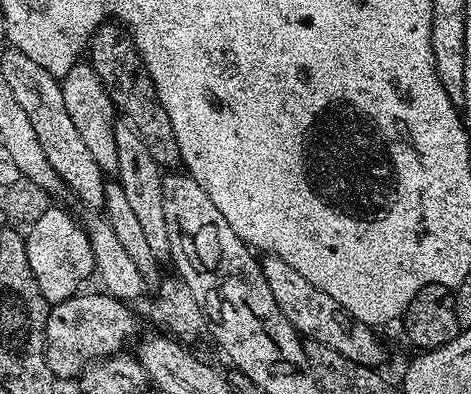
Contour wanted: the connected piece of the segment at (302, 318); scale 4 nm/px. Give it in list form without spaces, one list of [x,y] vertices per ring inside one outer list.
[[[264,256],[261,261],[262,271],[265,281],[273,291],[273,297],[277,301],[281,312],[289,319],[296,331],[304,338],[310,339],[316,345],[333,347],[333,351],[341,351],[345,359],[353,359],[353,363],[358,365],[370,365],[379,367],[384,364],[383,345],[379,342],[379,337],[374,328],[356,321],[355,318],[348,315],[330,295],[325,295],[305,275],[297,275],[289,263],[280,257]]]

